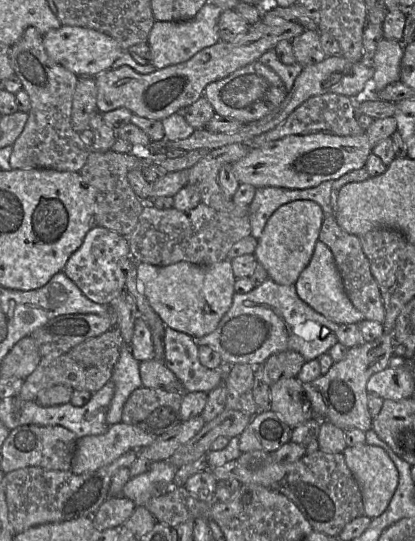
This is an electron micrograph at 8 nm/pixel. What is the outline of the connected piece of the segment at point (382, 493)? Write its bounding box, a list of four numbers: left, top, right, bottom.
[343,443,398,519]

